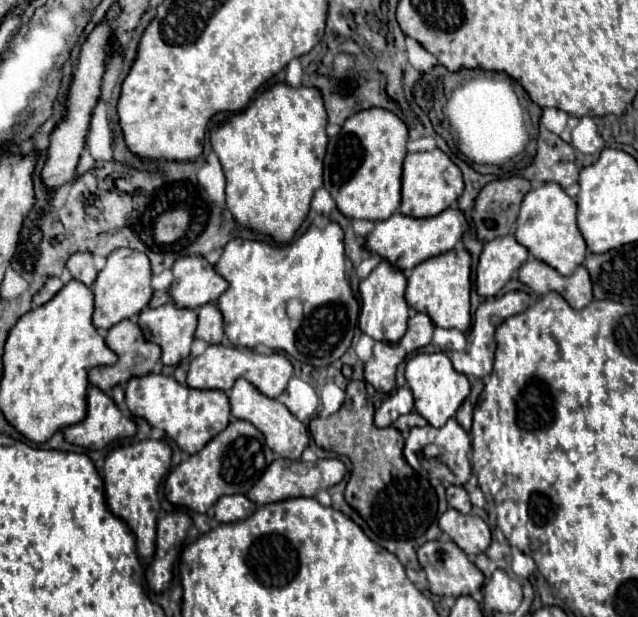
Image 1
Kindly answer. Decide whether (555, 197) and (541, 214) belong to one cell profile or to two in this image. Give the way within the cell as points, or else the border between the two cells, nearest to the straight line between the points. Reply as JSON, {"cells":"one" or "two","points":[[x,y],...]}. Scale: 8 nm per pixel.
{"cells":"one","points":[[545,214]]}

